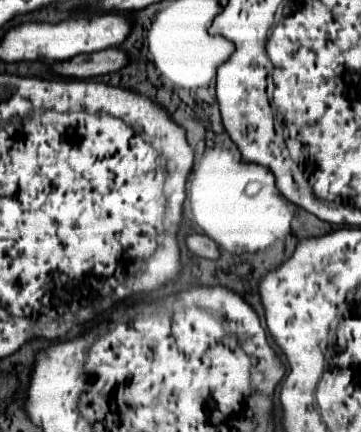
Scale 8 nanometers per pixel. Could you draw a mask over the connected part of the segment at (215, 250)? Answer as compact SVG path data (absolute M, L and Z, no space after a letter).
M189 235L187 237L187 247L205 259L219 259L219 247L217 243L213 243L213 239L205 237L205 235Z

